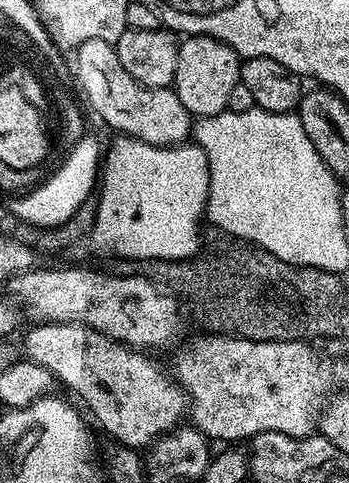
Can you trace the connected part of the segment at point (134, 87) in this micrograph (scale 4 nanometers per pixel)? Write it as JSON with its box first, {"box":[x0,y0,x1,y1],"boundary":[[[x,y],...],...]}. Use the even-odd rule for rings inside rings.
{"box":[75,40,191,146],"boundary":[[[88,40],[75,51],[77,79],[95,115],[107,121],[110,130],[136,137],[149,145],[174,146],[188,140],[191,115],[172,88],[141,86],[119,63],[116,48],[108,41]],[[190,121],[190,125],[189,125]]]}

